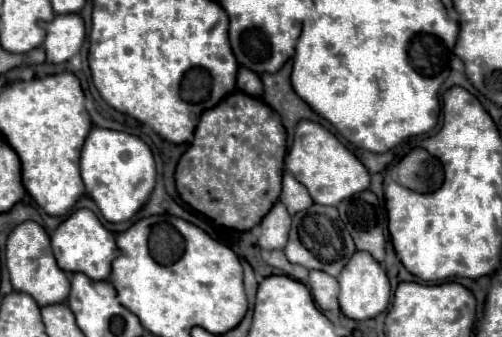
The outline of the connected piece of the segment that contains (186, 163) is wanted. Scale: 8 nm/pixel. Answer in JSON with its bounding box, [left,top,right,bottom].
[177,91,287,231]

